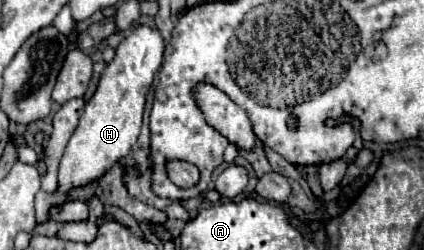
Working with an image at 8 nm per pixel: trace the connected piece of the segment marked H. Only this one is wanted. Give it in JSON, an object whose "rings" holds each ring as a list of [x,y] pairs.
{"rings":[[[137,25],[131,35],[119,43],[113,61],[107,63],[105,71],[101,73],[99,87],[79,119],[79,127],[67,143],[59,165],[57,191],[53,195],[39,191],[35,197],[35,211],[39,223],[47,221],[47,213],[53,205],[61,205],[65,201],[69,189],[99,179],[105,171],[111,169],[113,163],[117,163],[117,159],[125,157],[131,151],[141,131],[141,117],[147,93],[151,89],[155,73],[163,63],[163,51],[165,41],[161,31],[157,27],[147,25]]]}

